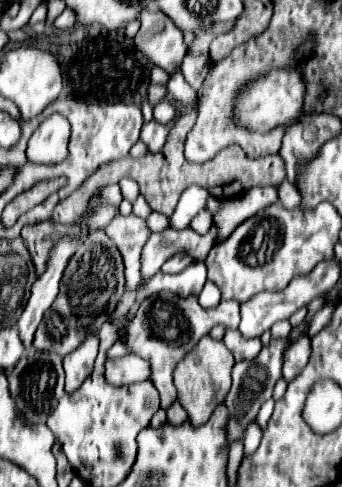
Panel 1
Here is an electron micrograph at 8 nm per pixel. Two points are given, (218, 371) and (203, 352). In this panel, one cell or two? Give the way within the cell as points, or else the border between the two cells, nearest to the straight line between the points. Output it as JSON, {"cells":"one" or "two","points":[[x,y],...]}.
{"cells":"one","points":[[213,362]]}

